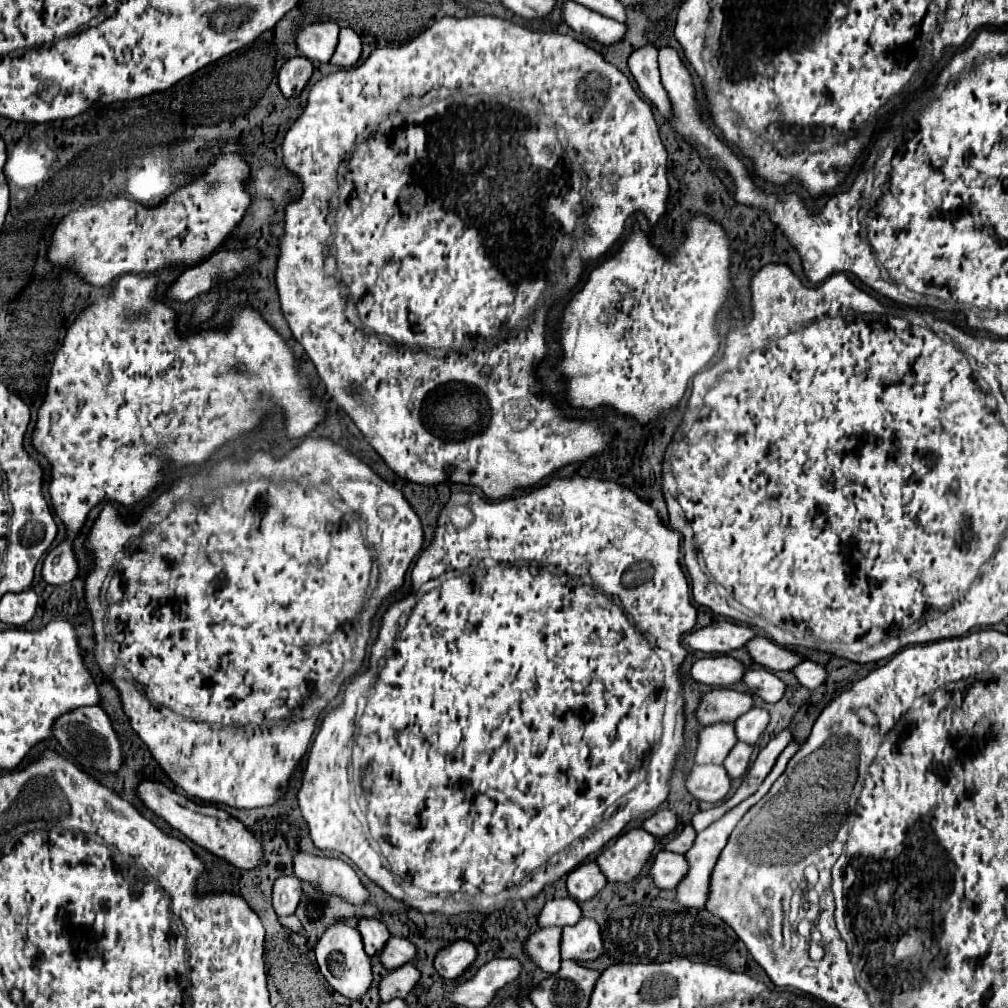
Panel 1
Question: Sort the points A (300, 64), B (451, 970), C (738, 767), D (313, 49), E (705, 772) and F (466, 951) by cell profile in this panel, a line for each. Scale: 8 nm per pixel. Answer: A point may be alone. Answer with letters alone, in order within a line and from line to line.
A
B F
C
D
E

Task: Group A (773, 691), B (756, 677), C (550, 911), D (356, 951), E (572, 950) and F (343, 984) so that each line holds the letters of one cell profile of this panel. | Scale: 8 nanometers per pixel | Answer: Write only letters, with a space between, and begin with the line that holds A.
A B
C
D F
E

